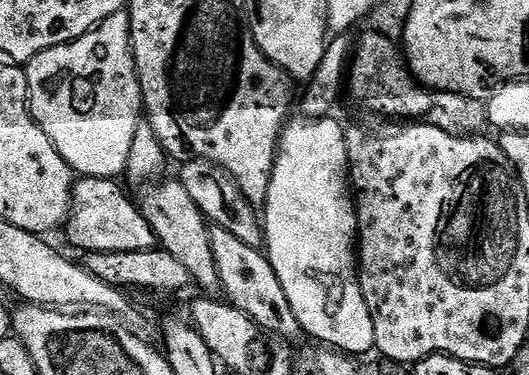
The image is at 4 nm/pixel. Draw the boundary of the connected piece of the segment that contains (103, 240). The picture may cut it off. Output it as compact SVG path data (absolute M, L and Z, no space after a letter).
M80 176L71 191L71 210L67 213L67 241L84 254L105 251L145 251L156 248L155 233L134 200L127 198L118 180L109 177Z

